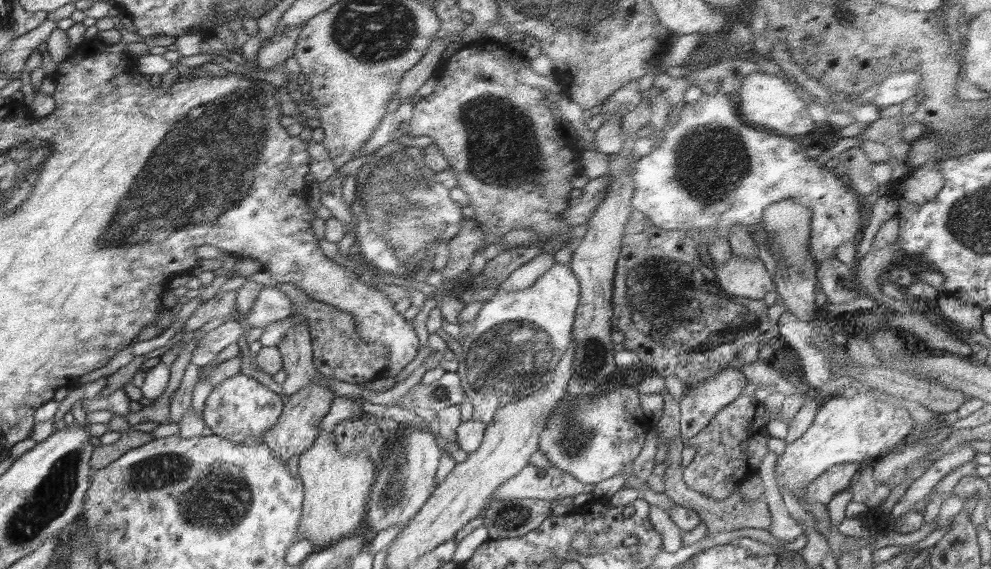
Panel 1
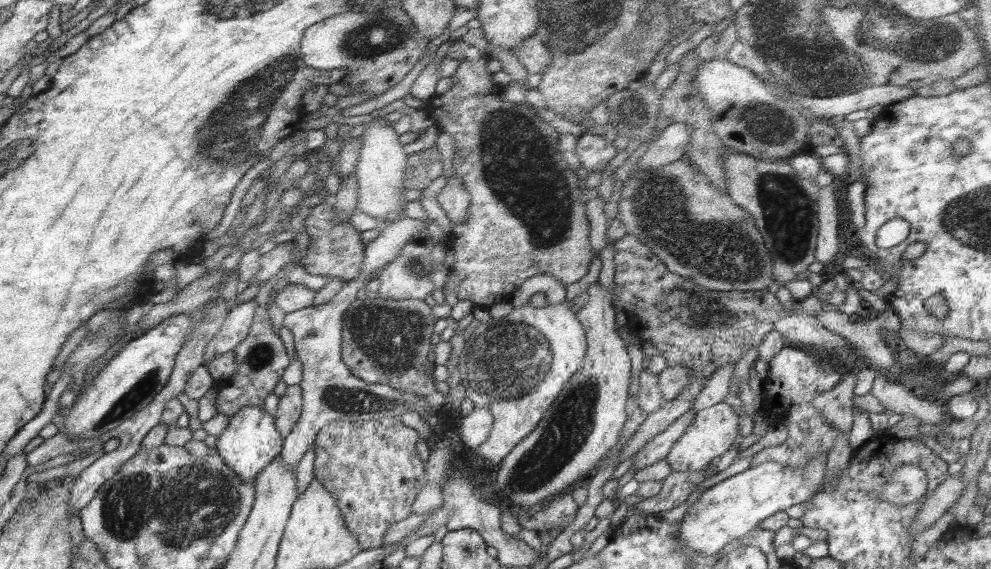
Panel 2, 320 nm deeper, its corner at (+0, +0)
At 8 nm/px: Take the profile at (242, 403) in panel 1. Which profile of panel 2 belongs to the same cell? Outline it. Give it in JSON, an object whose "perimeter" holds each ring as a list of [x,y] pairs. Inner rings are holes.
{"perimeter":[[[246,406],[236,415],[232,416],[228,426],[216,442],[218,454],[242,480],[254,484],[257,476],[264,471],[276,457],[280,456],[283,448],[284,436],[278,432],[275,418],[264,408]]]}

